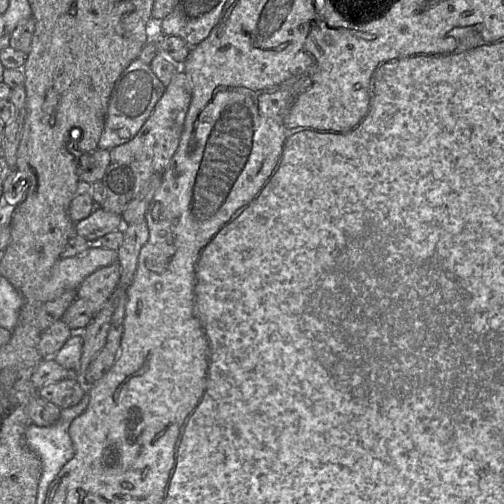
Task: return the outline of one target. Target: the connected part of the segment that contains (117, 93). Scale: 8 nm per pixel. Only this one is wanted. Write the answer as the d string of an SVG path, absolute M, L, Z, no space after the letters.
M139 58L132 61L116 81L110 95L105 126L98 143L98 148L111 150L134 138L151 115L164 91L165 86L149 65L142 62Z

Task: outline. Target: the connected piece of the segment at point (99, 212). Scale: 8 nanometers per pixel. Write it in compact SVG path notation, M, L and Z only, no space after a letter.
M96 206L93 212L85 219L75 223L74 231L91 243L96 243L102 236L122 229L123 221L119 214L108 212Z

